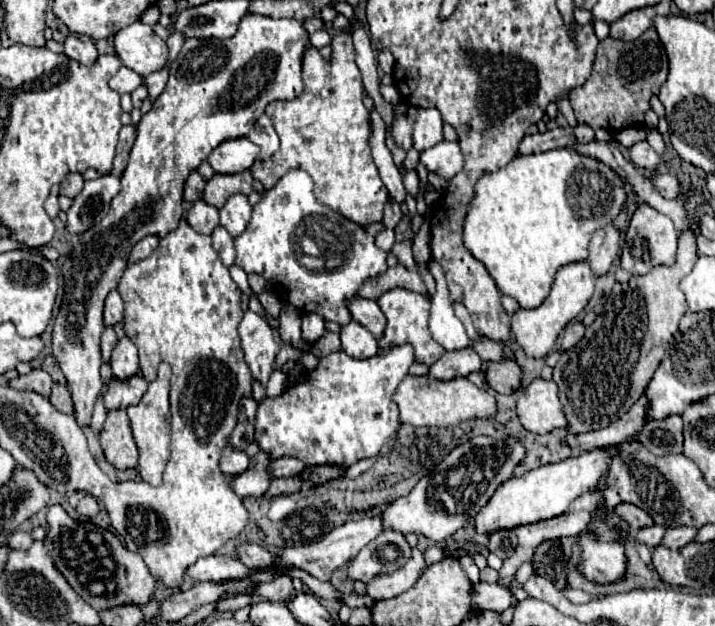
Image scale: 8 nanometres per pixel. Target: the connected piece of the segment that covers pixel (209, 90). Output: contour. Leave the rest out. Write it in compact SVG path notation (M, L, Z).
M249 14L241 18L239 30L235 36L225 40L203 38L203 40L185 40L177 60L171 64L171 74L165 90L157 96L151 110L141 116L137 128L137 136L129 154L129 164L121 176L121 192L111 200L109 214L99 222L99 226L89 228L81 234L79 244L73 248L71 256L61 268L65 278L65 292L59 306L59 314L53 326L53 356L57 358L67 386L73 396L75 418L79 426L91 424L93 406L103 388L99 368L101 368L101 350L99 338L105 330L103 324L103 302L109 290L113 290L121 272L127 268L127 258L131 248L145 236L155 234L163 238L167 232L177 228L183 214L183 186L185 176L197 170L203 160L207 160L209 152L217 148L221 142L231 138L241 138L249 134L249 128L257 122L257 118L265 112L265 106L271 100L293 100L303 92L301 80L301 58L303 48L309 46L307 30L299 20L287 18L269 18L259 14Z

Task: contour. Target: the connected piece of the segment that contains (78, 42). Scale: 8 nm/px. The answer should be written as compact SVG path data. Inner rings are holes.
M73 34L67 36L67 40L63 42L63 52L81 64L93 64L99 56L95 44L89 38L73 36Z

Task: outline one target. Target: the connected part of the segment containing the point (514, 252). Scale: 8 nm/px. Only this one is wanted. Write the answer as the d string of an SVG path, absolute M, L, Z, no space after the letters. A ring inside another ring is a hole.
M557 148L557 150L547 150L547 152L539 152L539 154L529 154L529 156L515 156L505 168L501 168L497 172L483 174L479 178L479 182L475 184L475 194L473 194L473 200L469 202L469 208L467 208L467 218L465 218L465 228L463 228L463 242L465 242L465 248L477 260L481 260L485 264L487 272L495 278L497 288L501 290L501 294L513 296L519 302L521 308L537 308L547 298L547 294L549 294L549 290L553 286L553 280L555 280L557 270L561 266L565 266L565 264L573 264L573 262L587 260L587 248L589 248L589 240L591 240L593 232L599 230L599 228L605 228L605 224L613 222L617 218L617 214L623 210L625 202L627 202L625 182L617 176L617 172L613 172L607 164L601 164L599 160L593 160L589 156L579 154L577 150Z

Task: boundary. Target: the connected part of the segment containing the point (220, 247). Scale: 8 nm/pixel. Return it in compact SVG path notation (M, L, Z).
M219 226L219 228L215 228L215 232L213 232L211 236L213 236L213 248L215 248L217 254L221 256L223 264L225 264L227 268L233 266L233 262L235 262L235 248L233 248L233 238L231 238L231 234L229 234L223 226Z

